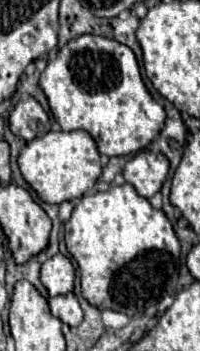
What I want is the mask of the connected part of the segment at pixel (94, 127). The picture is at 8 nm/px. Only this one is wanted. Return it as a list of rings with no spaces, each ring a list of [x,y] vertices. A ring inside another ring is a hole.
[[[81,35],[69,41],[65,47],[59,49],[57,57],[47,63],[47,69],[39,77],[39,87],[45,93],[51,113],[55,121],[61,125],[61,129],[63,131],[71,131],[71,129],[87,131],[97,143],[99,153],[107,157],[133,155],[145,149],[151,143],[151,139],[159,135],[165,123],[165,109],[149,95],[141,79],[139,65],[137,65],[133,51],[127,45],[107,39],[107,37]]]

